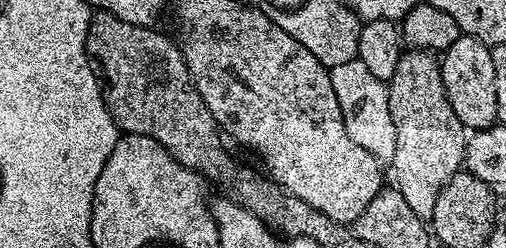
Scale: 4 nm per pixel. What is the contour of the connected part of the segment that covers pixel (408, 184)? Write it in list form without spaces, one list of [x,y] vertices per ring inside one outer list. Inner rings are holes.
[[[428,50],[401,51],[398,70],[388,84],[390,118],[394,118],[396,149],[390,161],[394,186],[406,198],[414,214],[430,218],[438,194],[456,172],[461,171],[466,147],[466,129],[454,114],[442,82],[440,60]]]

